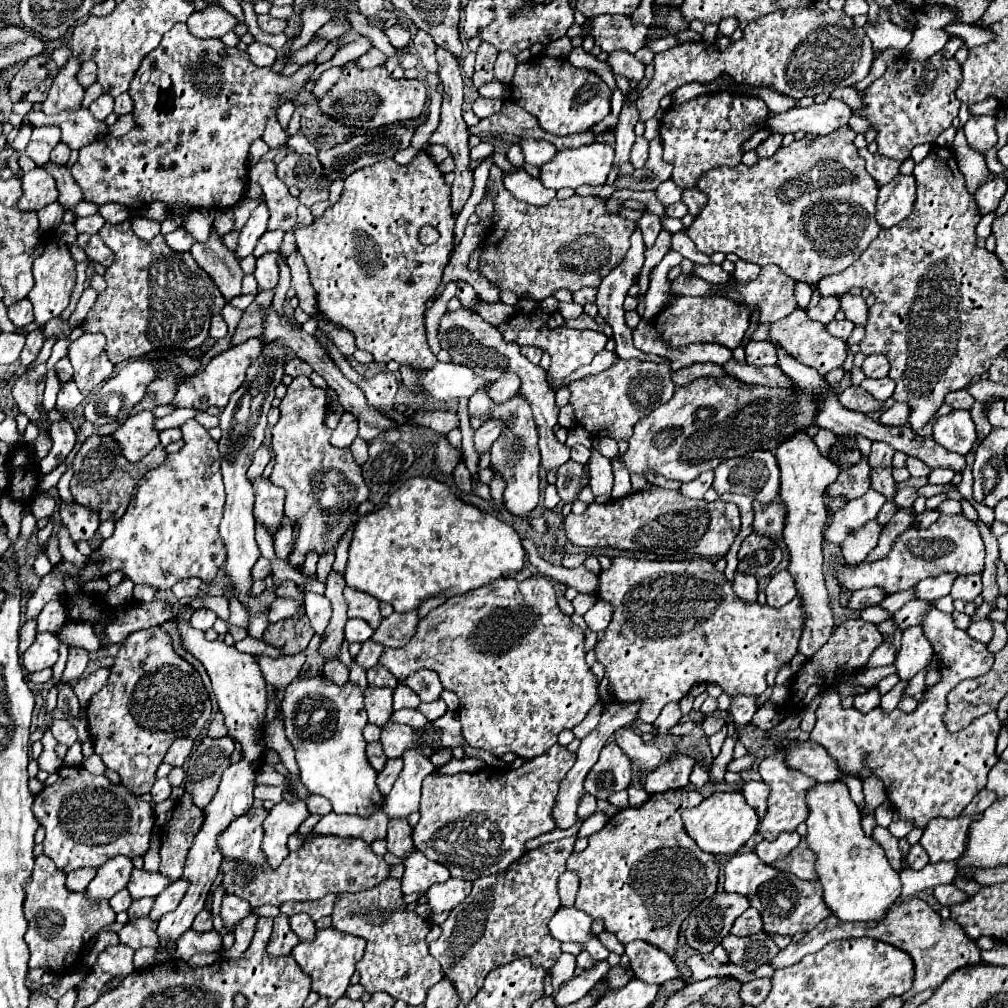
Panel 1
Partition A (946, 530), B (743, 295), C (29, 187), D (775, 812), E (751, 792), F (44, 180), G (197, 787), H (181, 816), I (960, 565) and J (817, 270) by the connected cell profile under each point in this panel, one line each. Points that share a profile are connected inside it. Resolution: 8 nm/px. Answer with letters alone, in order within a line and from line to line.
A I
B
C F
D
E
G
H
J

